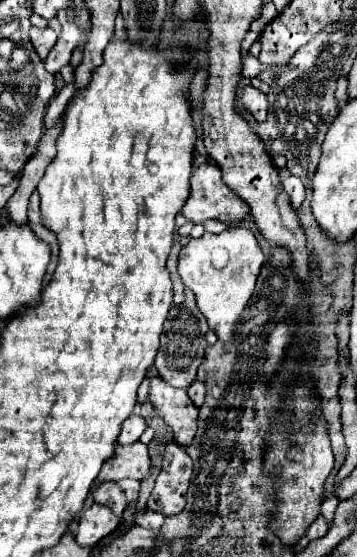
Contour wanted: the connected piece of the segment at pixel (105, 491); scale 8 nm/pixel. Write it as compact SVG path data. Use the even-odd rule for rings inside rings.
M102 482L98 490L94 492L94 500L98 504L110 506L122 518L122 512L126 508L126 496L124 496L124 490L116 482Z

